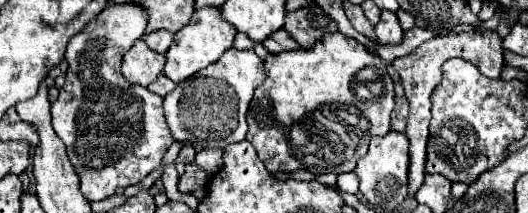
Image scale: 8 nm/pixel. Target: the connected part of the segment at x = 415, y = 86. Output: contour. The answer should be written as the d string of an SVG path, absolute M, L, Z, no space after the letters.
M484 30L480 32L462 32L462 34L450 34L450 36L440 36L440 38L432 38L424 44L420 44L414 52L396 58L392 62L394 70L400 74L402 78L402 86L406 90L406 98L410 102L410 116L408 116L408 126L406 126L406 136L410 140L410 174L408 174L408 188L410 188L410 196L414 196L414 192L420 188L420 184L424 182L424 162L426 162L426 140L428 140L428 124L430 124L430 94L434 90L434 86L442 80L442 70L440 66L448 60L448 58L464 58L468 62L472 62L484 76L488 78L500 78L500 72L504 68L504 56L502 56L502 38L496 32Z

